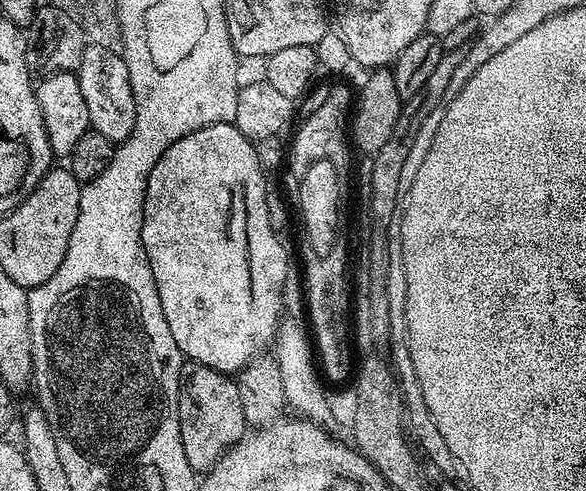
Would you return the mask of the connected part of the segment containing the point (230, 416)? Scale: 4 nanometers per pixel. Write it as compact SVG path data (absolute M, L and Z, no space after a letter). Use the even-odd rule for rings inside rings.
M184 361L179 380L179 423L185 460L189 460L192 470L196 472L210 470L215 461L230 446L240 442L249 430L241 408L238 381L208 366Z

